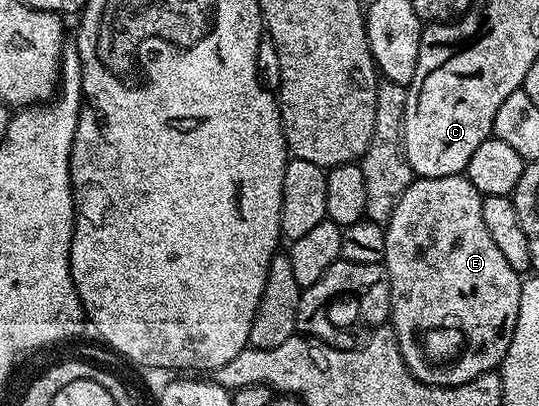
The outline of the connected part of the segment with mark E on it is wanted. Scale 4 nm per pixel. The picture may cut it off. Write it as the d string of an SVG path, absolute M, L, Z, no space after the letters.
M451 174L437 178L413 177L412 183L402 192L402 200L394 208L390 220L386 223L386 256L383 267L388 271L388 308L390 311L390 325L396 333L398 348L410 368L410 372L418 380L431 386L461 386L474 381L478 376L491 374L499 367L506 356L506 348L510 348L510 340L514 336L514 324L518 324L518 300L520 299L521 275L502 256L498 244L494 244L490 231L486 228L486 220L482 220L483 197L474 188L474 184L464 174Z

